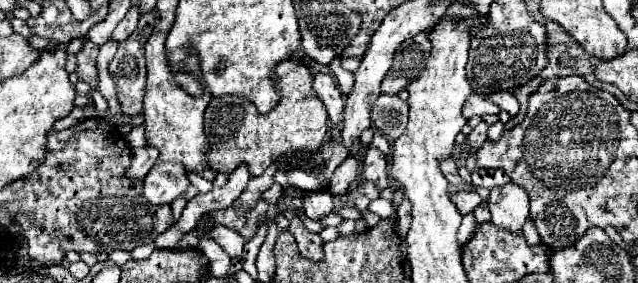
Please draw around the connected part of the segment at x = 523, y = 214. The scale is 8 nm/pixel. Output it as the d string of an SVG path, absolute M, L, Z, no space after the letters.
M508 183L502 187L492 187L490 189L490 199L488 199L488 209L490 209L490 223L510 231L510 233L520 233L522 225L526 223L528 217L528 195L522 187Z

